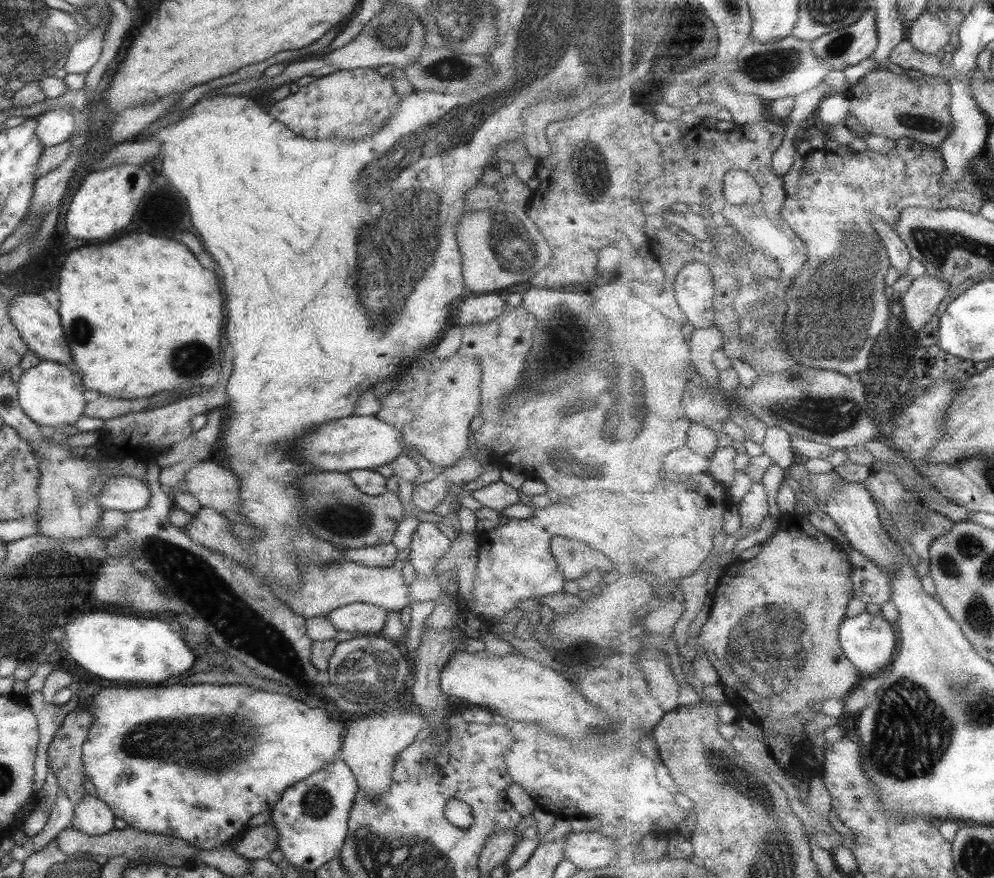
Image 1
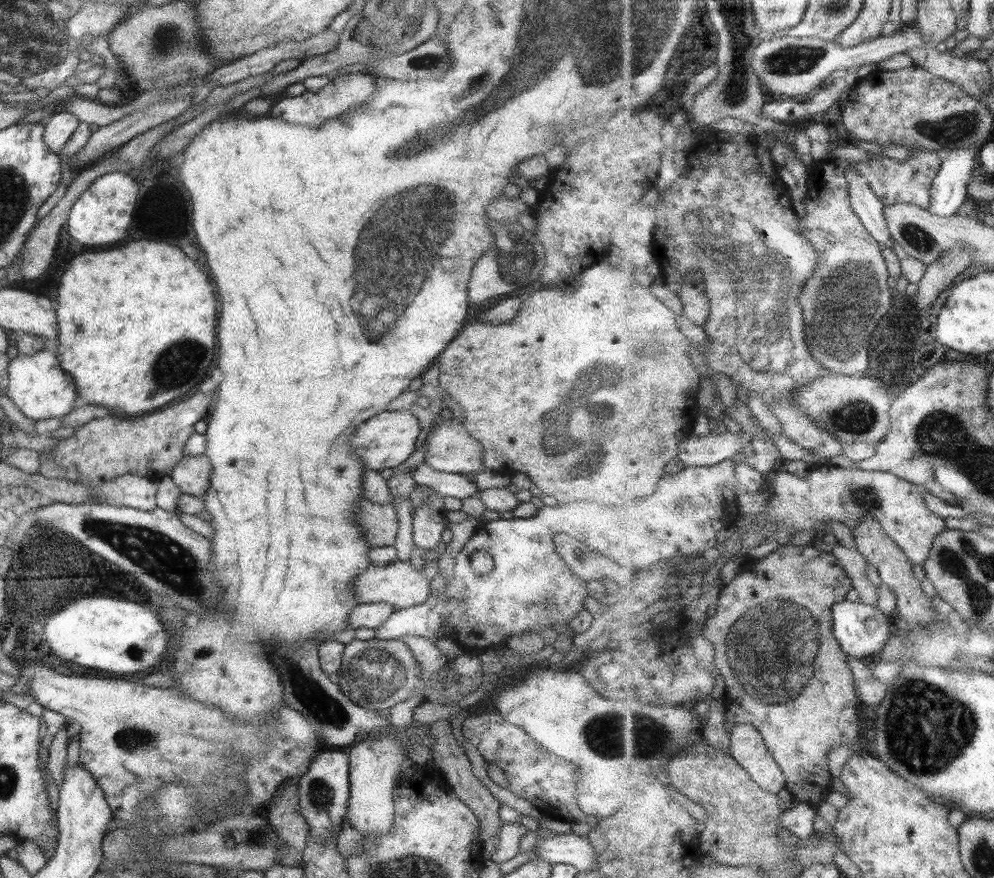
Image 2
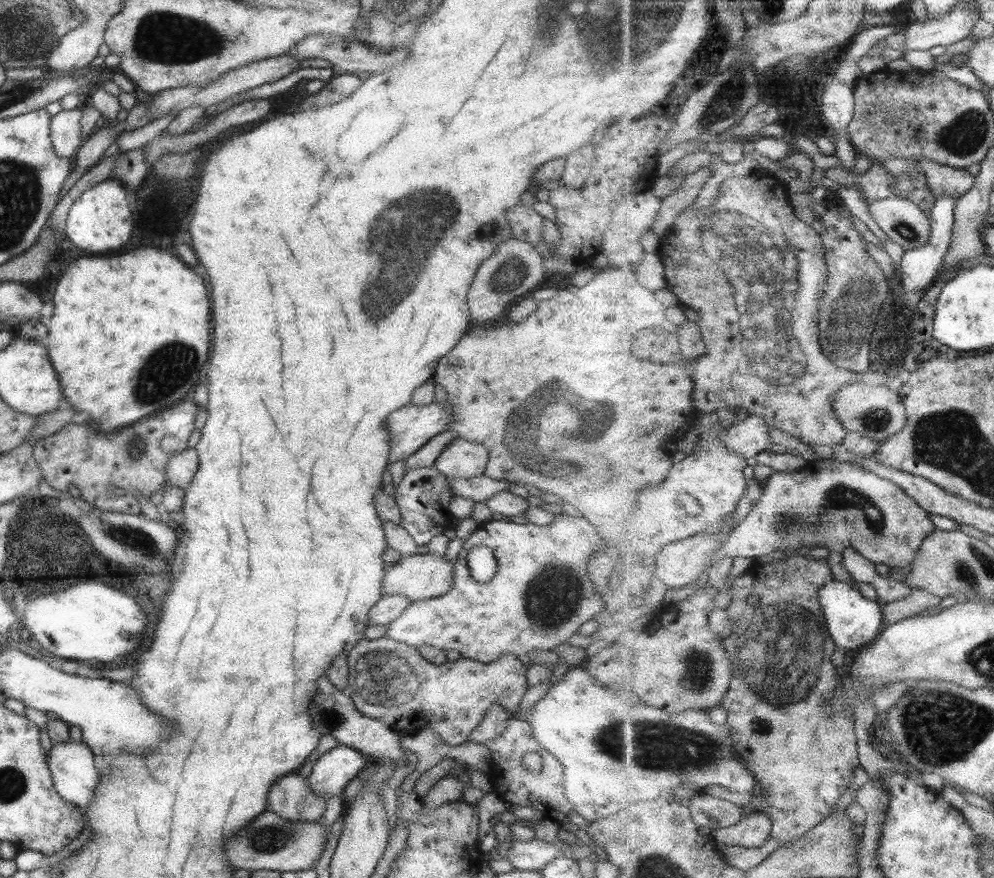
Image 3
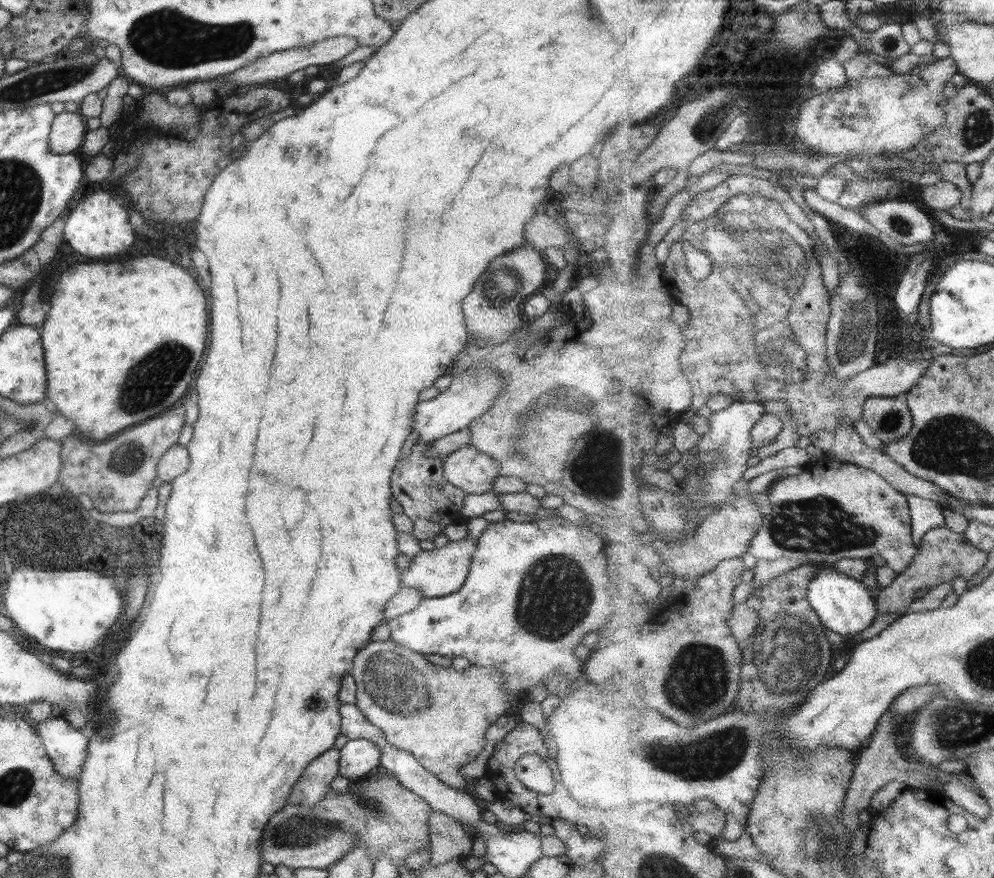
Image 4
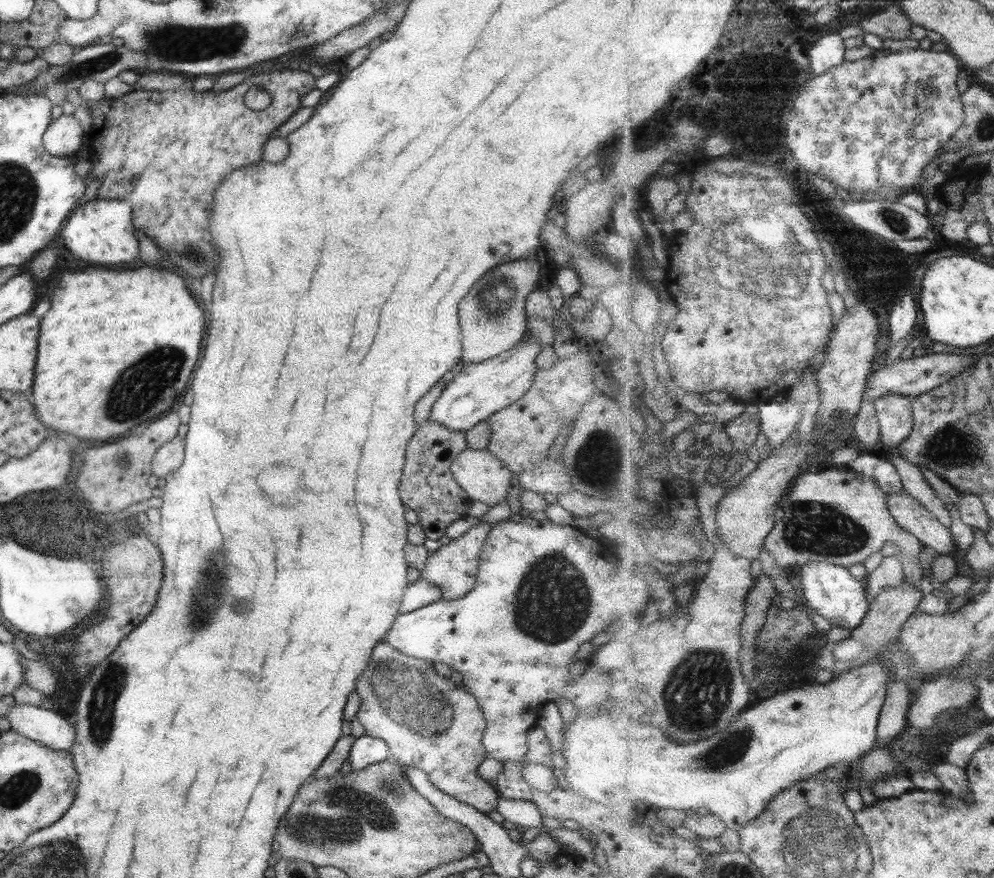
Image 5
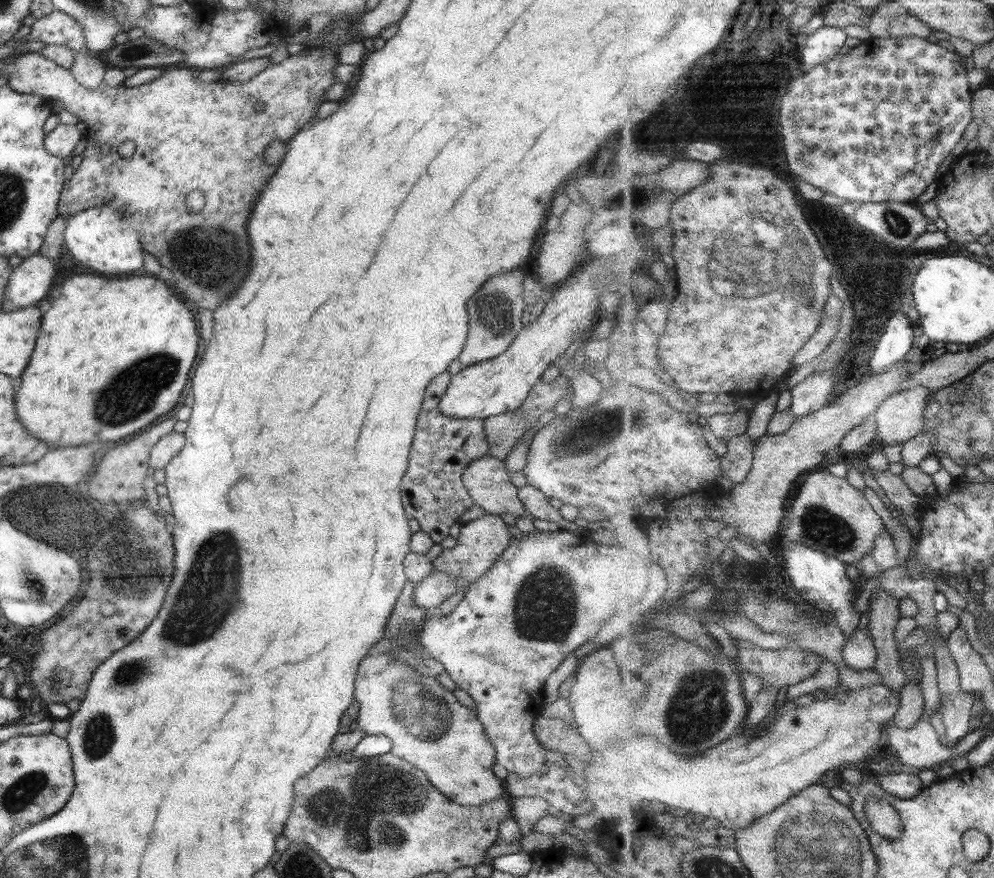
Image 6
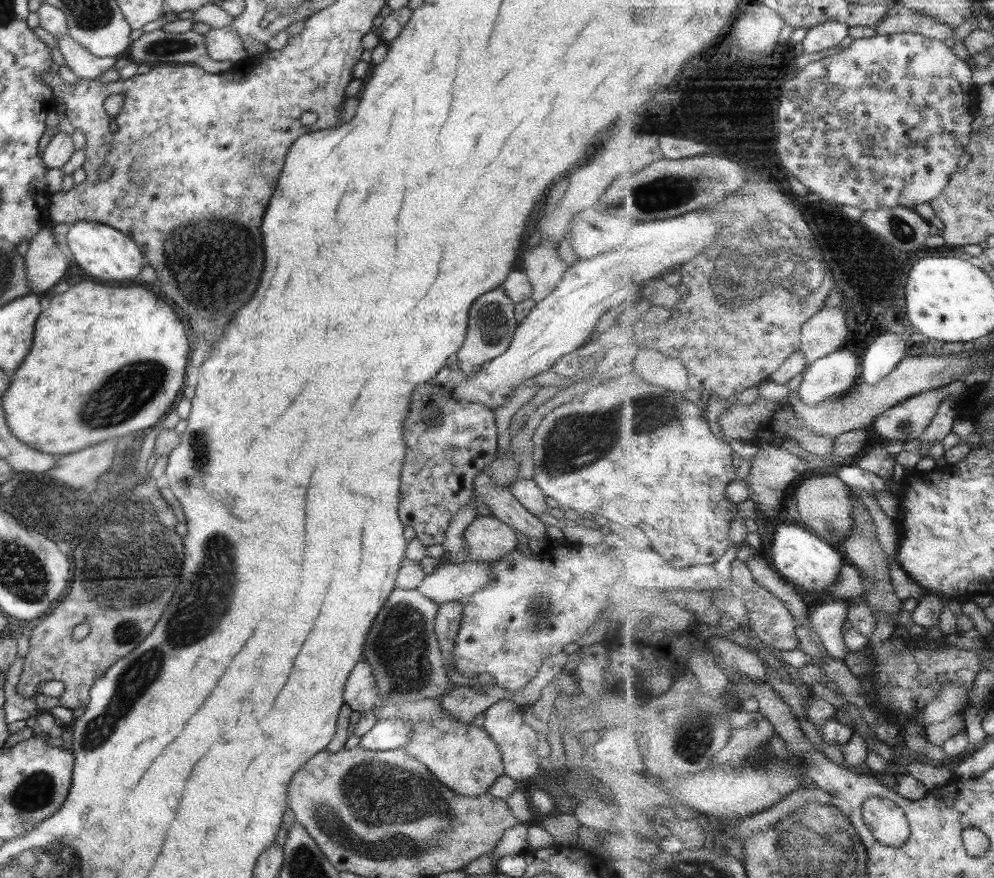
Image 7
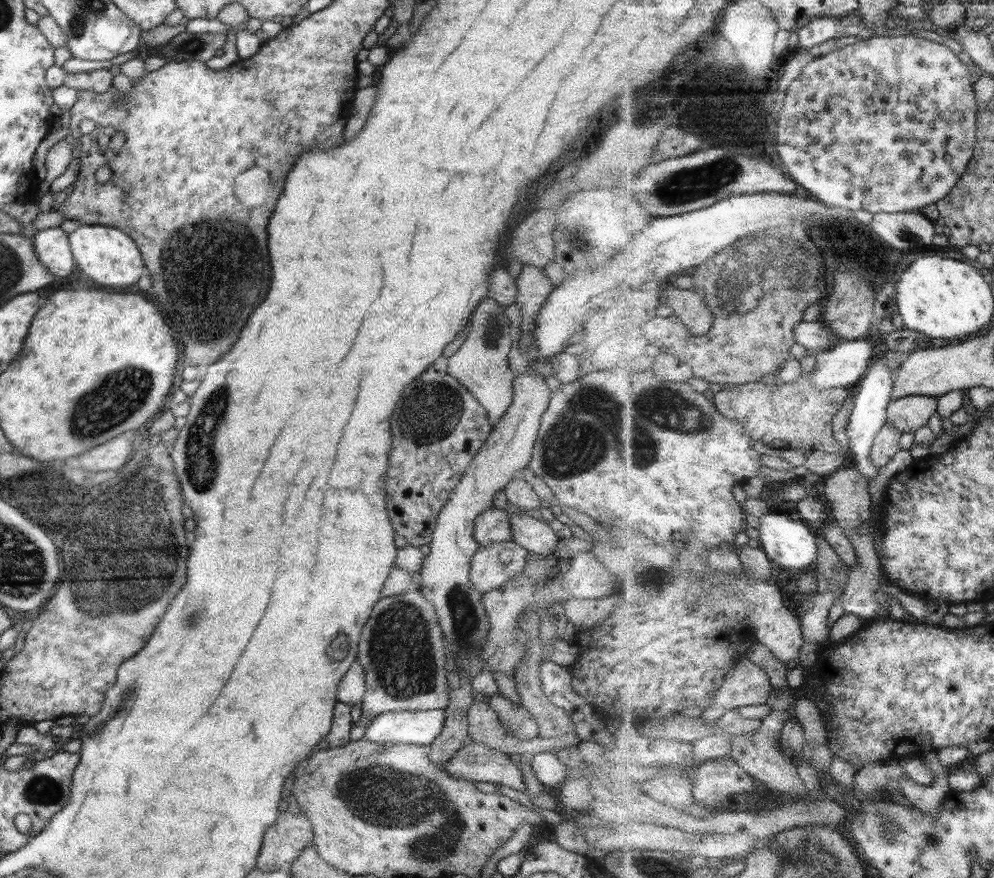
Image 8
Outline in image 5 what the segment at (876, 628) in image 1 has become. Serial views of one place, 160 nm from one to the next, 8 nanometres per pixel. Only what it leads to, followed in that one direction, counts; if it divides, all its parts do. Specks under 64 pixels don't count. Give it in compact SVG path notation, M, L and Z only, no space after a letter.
M808 562L799 572L806 604L831 623L842 623L852 631L864 622L870 609L868 590L847 567L831 562Z

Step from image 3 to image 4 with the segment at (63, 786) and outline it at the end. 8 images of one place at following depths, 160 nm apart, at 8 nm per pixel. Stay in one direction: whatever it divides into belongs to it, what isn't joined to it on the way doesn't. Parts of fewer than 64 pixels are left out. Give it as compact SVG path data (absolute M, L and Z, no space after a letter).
M50 716L37 722L34 732L41 739L53 770L60 778L78 780L88 745L82 730L73 728L61 716Z

